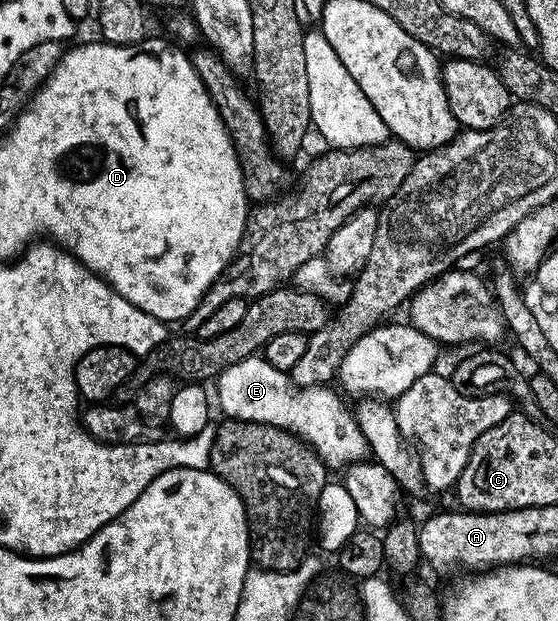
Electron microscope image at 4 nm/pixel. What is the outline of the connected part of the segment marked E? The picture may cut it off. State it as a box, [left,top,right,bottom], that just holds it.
[214,355,369,470]

